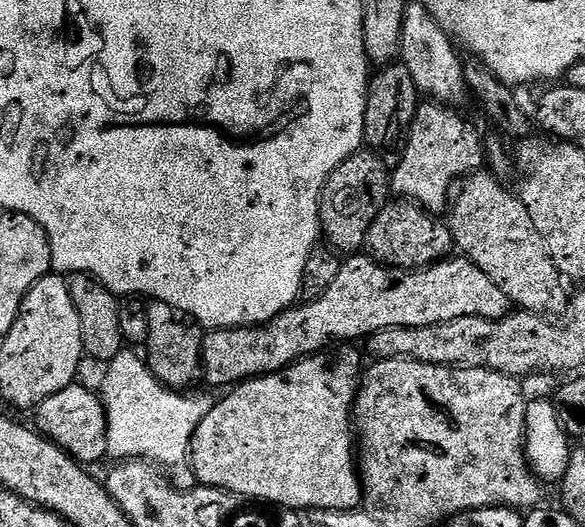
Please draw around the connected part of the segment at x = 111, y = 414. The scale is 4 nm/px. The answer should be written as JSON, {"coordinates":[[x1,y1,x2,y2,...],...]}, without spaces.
{"coordinates":[[120,362,109,363,107,368,108,373,104,376,102,399,108,415,108,456,116,462,146,460,157,466,163,466,165,469,173,468,173,472,170,472,170,479,177,488,192,489,197,487,198,481,192,472,190,463,192,435,194,430,198,430,205,414,212,409,213,397,188,396,192,394,185,394,175,388,167,388,151,374,124,376,124,368]]}

